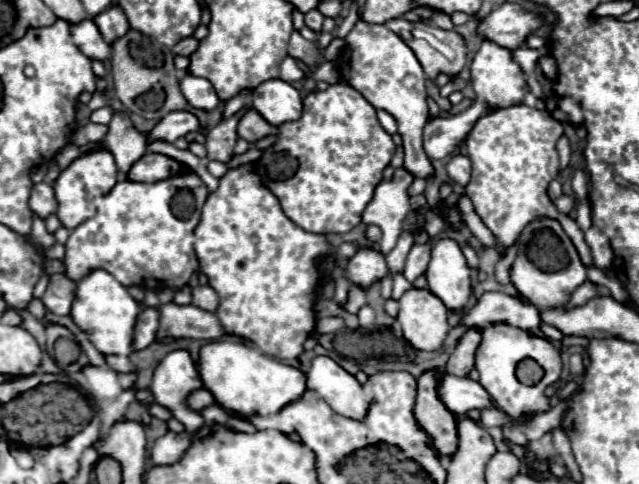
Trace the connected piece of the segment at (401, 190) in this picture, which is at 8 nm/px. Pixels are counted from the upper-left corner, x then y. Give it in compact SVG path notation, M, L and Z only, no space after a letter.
M403 167L394 172L390 182L382 180L374 192L372 202L364 210L362 223L377 225L382 230L382 240L386 240L386 252L396 246L402 232L402 220L410 212L406 188L412 184L414 176Z

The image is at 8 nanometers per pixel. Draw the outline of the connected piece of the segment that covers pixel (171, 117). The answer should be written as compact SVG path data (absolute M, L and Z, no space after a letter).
M180 110L180 112L170 112L168 116L164 116L164 120L160 120L154 130L148 134L150 140L166 140L166 142L174 142L178 138L182 138L188 132L194 132L200 128L198 116L194 116L188 110Z

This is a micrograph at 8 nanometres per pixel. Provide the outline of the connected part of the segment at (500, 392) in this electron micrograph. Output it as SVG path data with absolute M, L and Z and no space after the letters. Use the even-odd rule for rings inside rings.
M494 324L492 328L482 330L482 344L476 352L476 370L480 372L480 384L488 390L496 408L504 410L508 416L516 420L522 420L528 414L538 414L550 408L550 402L544 396L544 390L550 384L560 380L562 358L558 348L548 338L540 338L526 330L512 328L506 324ZM522 358L534 358L538 364L544 366L544 378L538 384L526 386L516 378L516 366Z

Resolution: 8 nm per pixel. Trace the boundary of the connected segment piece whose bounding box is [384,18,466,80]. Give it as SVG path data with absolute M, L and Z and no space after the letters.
M392 18L384 24L388 30L392 30L394 34L398 34L410 48L412 52L416 54L416 58L420 60L424 72L434 80L436 74L444 72L448 76L456 76L464 64L466 64L466 44L464 44L464 38L460 34L456 34L454 30L446 32L438 26L432 26L432 24L426 24L426 22L408 22L404 18Z

